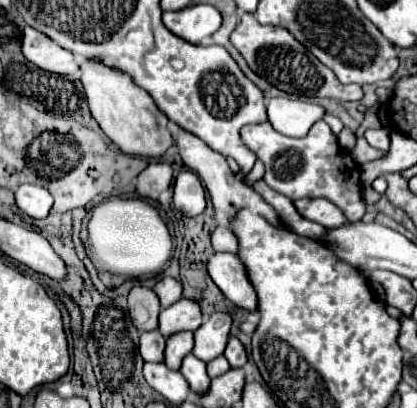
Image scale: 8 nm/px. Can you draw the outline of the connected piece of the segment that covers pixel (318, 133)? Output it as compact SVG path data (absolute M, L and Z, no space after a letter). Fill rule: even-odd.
M318 120L304 138L288 138L276 132L268 122L248 124L240 130L242 142L264 162L266 174L264 182L276 192L288 196L290 200L298 198L328 198L334 202L350 222L360 222L366 204L360 200L360 166L354 164L350 154L344 154L338 148L336 136L324 120Z

